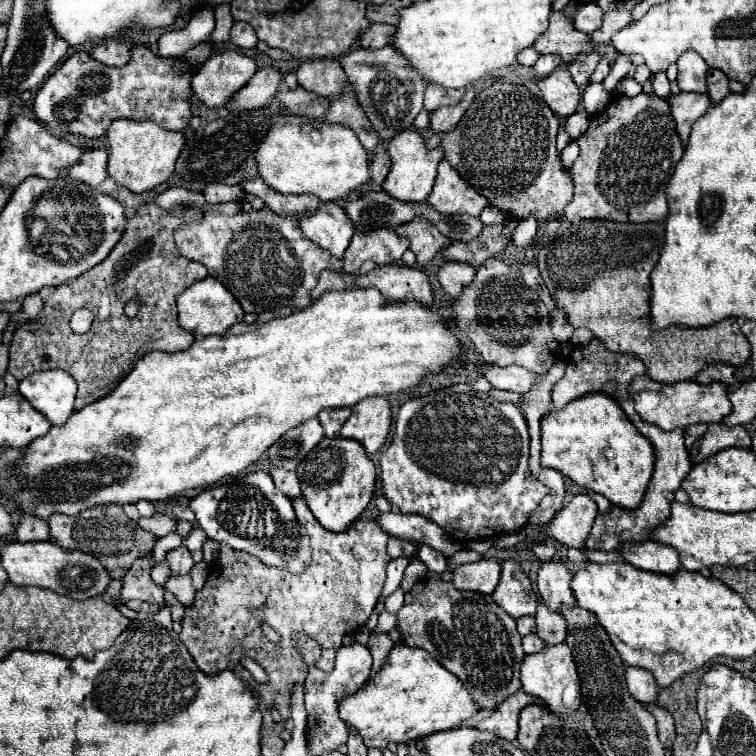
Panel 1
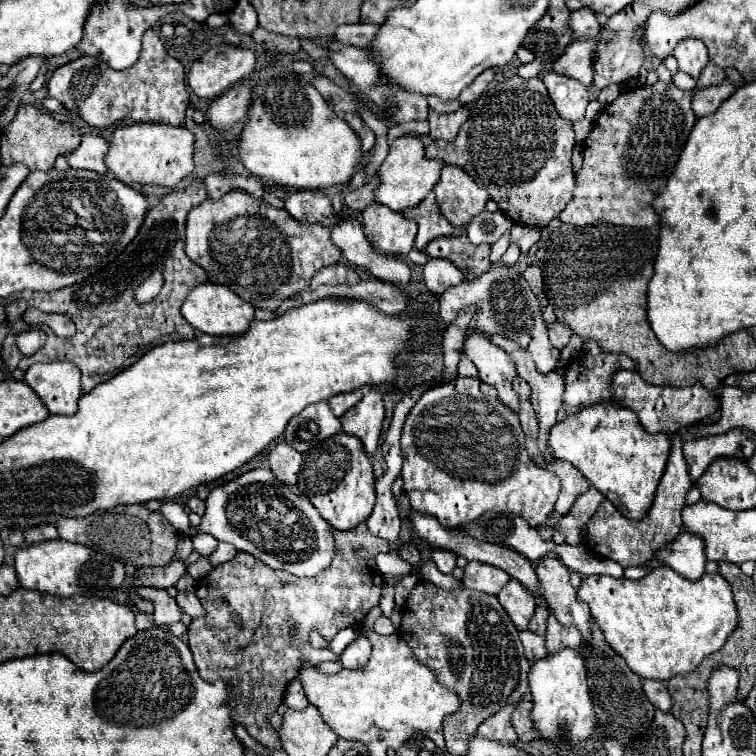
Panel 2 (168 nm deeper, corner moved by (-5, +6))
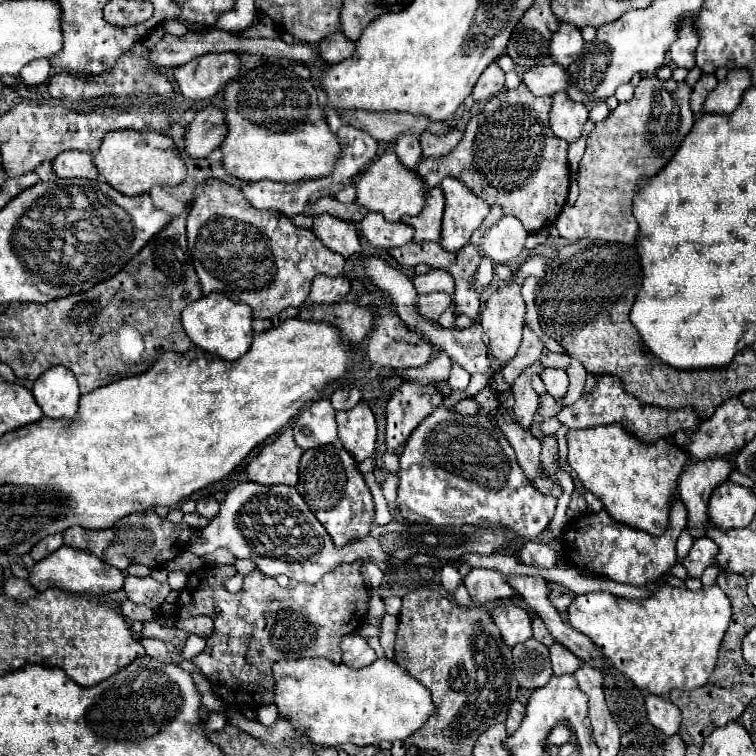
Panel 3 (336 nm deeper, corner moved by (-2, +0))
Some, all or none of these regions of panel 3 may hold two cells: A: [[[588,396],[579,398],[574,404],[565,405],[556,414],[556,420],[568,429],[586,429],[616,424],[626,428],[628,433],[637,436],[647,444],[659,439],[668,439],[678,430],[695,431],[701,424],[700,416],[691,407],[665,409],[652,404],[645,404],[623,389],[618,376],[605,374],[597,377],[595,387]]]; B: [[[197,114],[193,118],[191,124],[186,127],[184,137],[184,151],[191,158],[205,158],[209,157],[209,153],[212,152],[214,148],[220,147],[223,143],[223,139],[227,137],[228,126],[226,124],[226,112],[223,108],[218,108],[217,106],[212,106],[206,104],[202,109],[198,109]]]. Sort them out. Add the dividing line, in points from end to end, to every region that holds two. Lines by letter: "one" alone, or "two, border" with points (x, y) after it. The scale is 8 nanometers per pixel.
A: one
B: one

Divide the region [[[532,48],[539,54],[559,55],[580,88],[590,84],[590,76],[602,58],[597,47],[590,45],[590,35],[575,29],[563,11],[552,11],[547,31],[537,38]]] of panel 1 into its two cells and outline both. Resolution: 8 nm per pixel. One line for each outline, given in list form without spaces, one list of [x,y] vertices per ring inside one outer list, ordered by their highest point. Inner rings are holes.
[[[552,11],[547,31],[532,46],[539,54],[556,53],[566,65],[577,60],[579,56],[589,55],[595,47],[590,45],[590,35],[575,29],[563,11]]]
[[[595,47],[589,55],[582,55],[568,65],[570,77],[573,78],[577,87],[585,87],[590,84],[590,76],[595,71],[597,63],[602,58],[602,53]]]

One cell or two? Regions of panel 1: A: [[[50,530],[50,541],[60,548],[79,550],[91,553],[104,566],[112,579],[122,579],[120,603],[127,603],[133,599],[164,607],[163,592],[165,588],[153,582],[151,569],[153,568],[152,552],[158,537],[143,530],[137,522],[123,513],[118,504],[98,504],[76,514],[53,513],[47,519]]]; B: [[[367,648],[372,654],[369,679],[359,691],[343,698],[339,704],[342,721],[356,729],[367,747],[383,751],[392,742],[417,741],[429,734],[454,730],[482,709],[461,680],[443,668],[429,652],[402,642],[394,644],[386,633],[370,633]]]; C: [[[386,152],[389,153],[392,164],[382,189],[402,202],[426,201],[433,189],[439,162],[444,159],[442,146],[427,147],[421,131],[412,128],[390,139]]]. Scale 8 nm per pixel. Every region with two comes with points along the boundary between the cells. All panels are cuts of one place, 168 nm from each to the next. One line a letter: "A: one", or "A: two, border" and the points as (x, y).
A: two, border (149, 555), (140, 556), (124, 572), (121, 576), (122, 578)
B: two, border (395, 644), (388, 652), (379, 671), (369, 679)
C: one

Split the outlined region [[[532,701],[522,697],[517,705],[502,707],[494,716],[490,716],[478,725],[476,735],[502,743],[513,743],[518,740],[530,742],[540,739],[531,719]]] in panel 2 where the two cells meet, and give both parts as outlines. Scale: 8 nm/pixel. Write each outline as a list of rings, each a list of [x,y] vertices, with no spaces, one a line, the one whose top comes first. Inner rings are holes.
[[[522,697],[511,716],[511,723],[514,727],[514,731],[516,735],[518,735],[518,739],[524,743],[540,739],[540,734],[535,731],[534,722],[532,722],[530,716],[532,707],[532,701],[530,702]]]
[[[516,705],[502,707],[494,716],[490,716],[478,725],[476,735],[486,737],[488,740],[516,745],[519,739],[511,723],[511,716],[515,709]]]

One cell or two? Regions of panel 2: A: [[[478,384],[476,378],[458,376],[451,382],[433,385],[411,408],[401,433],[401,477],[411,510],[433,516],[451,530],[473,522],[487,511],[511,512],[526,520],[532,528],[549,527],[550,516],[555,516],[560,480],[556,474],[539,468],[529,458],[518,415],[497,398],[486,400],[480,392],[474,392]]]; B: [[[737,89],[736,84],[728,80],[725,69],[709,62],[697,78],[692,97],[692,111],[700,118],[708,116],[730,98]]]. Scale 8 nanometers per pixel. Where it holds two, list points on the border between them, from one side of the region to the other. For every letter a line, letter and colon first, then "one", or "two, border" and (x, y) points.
A: one
B: two, border (726, 78), (719, 83), (695, 89)

